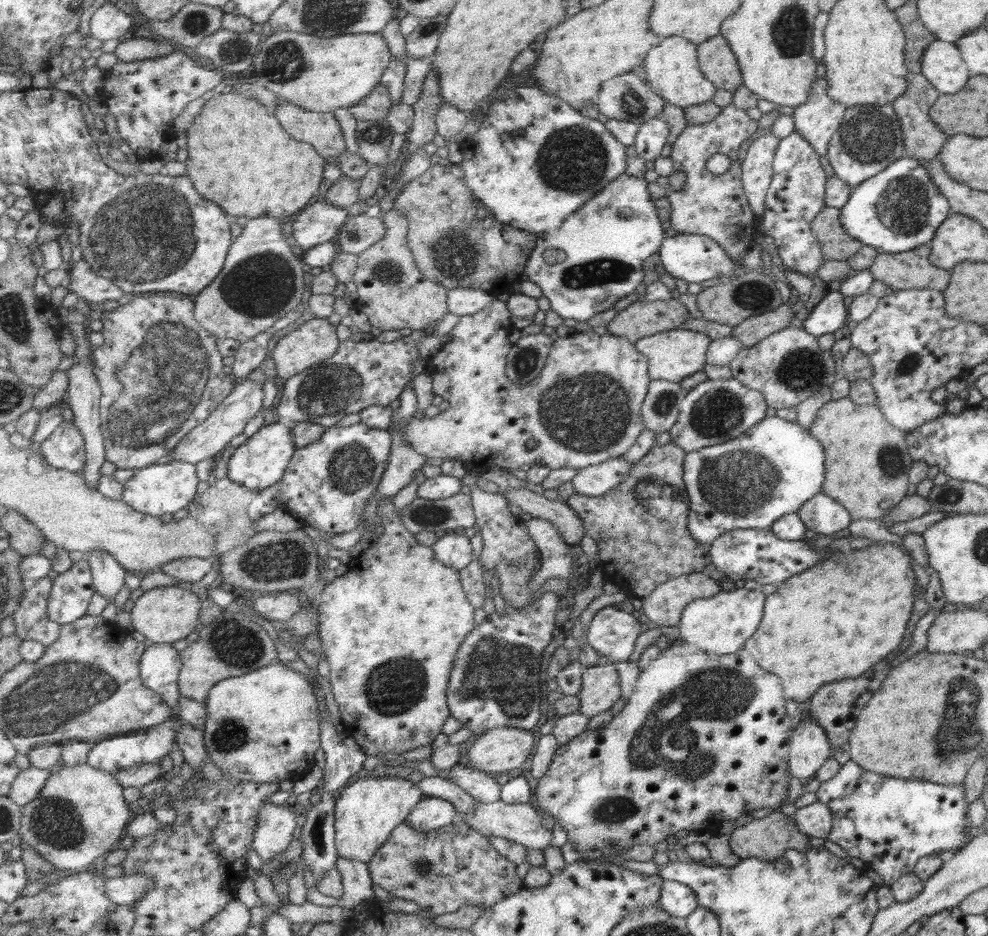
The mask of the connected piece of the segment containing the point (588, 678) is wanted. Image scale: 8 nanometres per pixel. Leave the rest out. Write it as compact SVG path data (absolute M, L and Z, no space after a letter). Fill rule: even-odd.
M614 664L584 669L579 712L592 717L612 710L612 706L622 698L620 682L622 678Z

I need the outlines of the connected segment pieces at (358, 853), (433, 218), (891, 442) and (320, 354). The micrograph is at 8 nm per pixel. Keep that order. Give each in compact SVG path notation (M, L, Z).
M363 773L353 785L343 790L337 800L337 845L340 854L369 864L425 798L426 794L418 784L405 776L373 777Z
M460 164L432 166L418 180L408 184L406 190L394 200L394 206L409 218L409 245L417 256L418 268L421 268L429 280L445 285L449 290L477 288L487 290L495 297L502 296L504 292L512 293L514 283L520 282L520 278L527 273L530 257L540 237L536 233L518 230L515 226L498 220L493 210L478 199L478 196L474 196Z
M849 396L832 399L818 410L808 429L824 451L826 474L821 492L842 504L852 519L879 520L907 495L911 483L909 468L913 460L908 452L906 432L890 424L877 405L860 405Z
M316 318L306 321L298 329L280 338L276 348L273 350L279 376L286 379L298 376L305 370L336 356L341 347L336 327L326 318Z

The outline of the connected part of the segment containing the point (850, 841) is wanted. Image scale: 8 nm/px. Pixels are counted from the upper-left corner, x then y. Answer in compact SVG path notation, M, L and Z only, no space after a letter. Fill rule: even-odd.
M850 759L830 780L821 782L815 793L817 801L831 810L832 824L827 838L841 846L852 858L858 858L872 867L886 887L903 874L913 872L915 864L923 856L953 851L965 844L970 836L972 826L966 819L967 800L962 784L936 784L934 781L899 779L866 772Z

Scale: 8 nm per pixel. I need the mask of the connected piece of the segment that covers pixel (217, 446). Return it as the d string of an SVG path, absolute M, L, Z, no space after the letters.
M250 379L238 381L238 385L232 394L228 395L228 398L213 413L213 416L206 423L190 431L190 434L185 436L179 446L173 450L175 460L200 464L204 460L213 460L220 456L222 451L226 450L226 446L229 446L237 436L245 433L248 423L265 409L264 383L265 381L252 381Z

